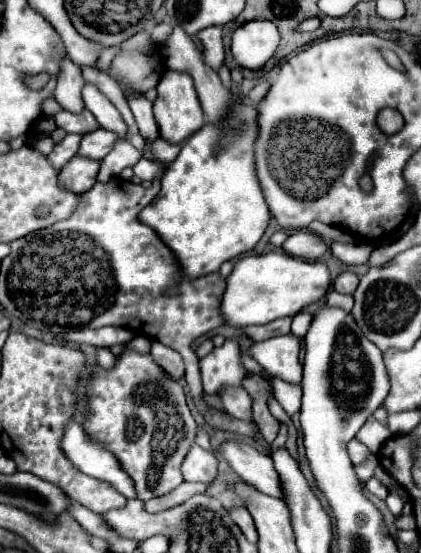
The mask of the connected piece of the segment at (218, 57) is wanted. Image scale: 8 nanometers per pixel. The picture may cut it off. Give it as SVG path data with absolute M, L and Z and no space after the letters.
M208 27L202 29L196 35L204 61L212 67L218 69L224 63L224 43L222 43L222 27Z

